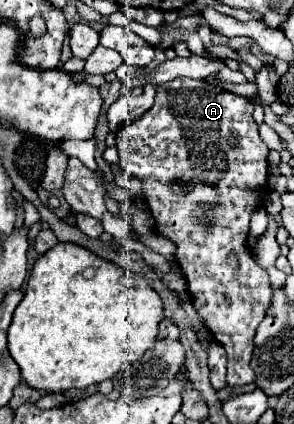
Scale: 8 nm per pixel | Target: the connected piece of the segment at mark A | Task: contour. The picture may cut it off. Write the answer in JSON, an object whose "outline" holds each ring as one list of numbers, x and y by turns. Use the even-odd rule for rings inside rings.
{"outline":[[170,80,168,84,158,86,154,106,142,118,128,122,118,132,120,164,128,174,138,176,158,232,176,244,176,260,186,276,192,304,216,342,220,342,228,354,226,380,230,386,254,382,254,372,248,366,254,334,264,320,272,298,268,272,256,266,246,246,250,216,262,204,264,194,268,196,268,148,258,136,258,124,252,118,252,110,254,106,248,98,222,90,206,80],[228,136,236,136,236,144,228,144],[228,252,238,252,242,266,228,266]]}

